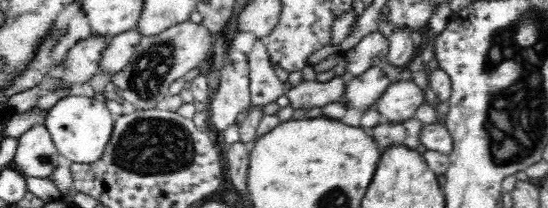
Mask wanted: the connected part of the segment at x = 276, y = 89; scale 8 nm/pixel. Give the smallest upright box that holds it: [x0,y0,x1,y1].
[234,39,293,127]

